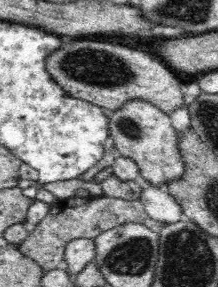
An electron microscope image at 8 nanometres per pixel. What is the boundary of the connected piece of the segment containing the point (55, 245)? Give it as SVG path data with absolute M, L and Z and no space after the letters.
M74 196L56 201L47 216L30 227L27 239L19 247L26 257L36 262L42 269L52 270L63 266L64 252L69 241L79 238L94 240L103 231L121 227L125 223L143 224L156 231L167 225L167 222L149 217L141 200L125 200L105 196Z

